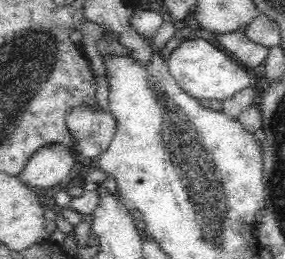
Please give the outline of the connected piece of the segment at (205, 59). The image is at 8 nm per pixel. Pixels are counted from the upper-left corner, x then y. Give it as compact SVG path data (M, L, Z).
M183 39L167 58L167 67L178 87L197 101L225 101L240 90L250 87L252 77L237 61L232 61L221 49L205 39Z

